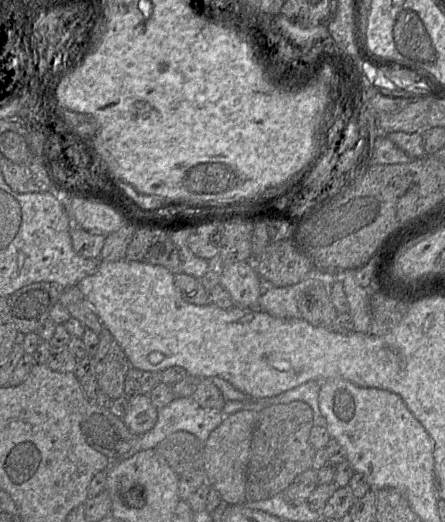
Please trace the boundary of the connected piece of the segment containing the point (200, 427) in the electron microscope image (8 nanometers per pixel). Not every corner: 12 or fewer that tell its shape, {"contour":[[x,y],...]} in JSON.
{"contour":[[192,397],[158,411],[155,426],[124,456],[156,449],[178,431],[205,443],[225,416]]}

